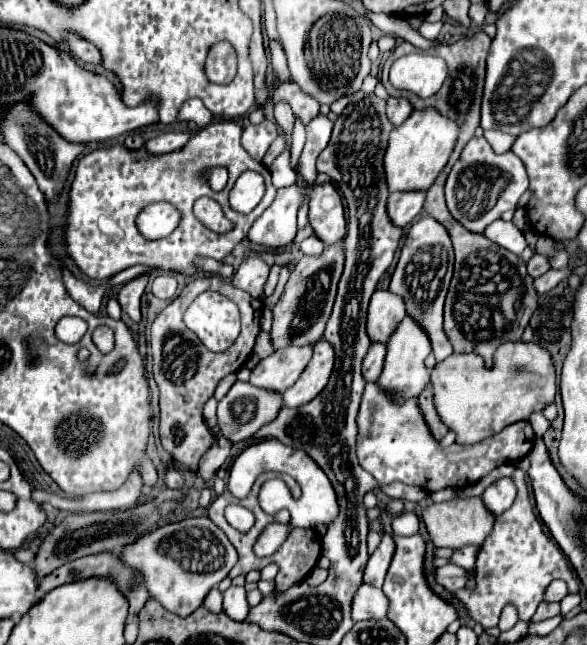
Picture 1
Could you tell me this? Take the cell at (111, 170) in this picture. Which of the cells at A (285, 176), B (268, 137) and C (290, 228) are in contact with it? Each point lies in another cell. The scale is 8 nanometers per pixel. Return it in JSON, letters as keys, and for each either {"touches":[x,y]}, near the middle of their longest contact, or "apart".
{"A":{"touches":[271,178]},"B":{"touches":[246,150]},"C":{"touches":[262,213]}}

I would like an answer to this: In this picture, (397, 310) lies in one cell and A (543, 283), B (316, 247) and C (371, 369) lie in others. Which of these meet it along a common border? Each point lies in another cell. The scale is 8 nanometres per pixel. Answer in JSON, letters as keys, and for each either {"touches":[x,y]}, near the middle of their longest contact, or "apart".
{"A":"apart","B":"apart","C":{"touches":[379,341]}}

